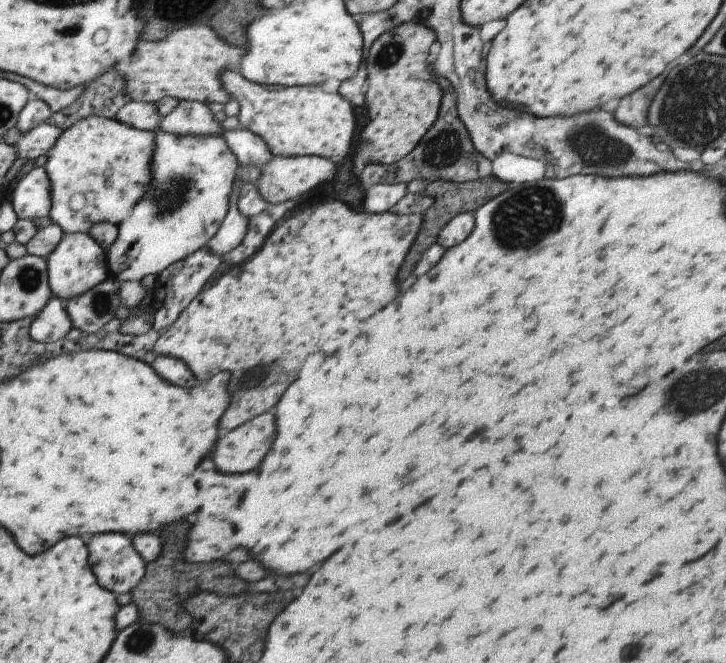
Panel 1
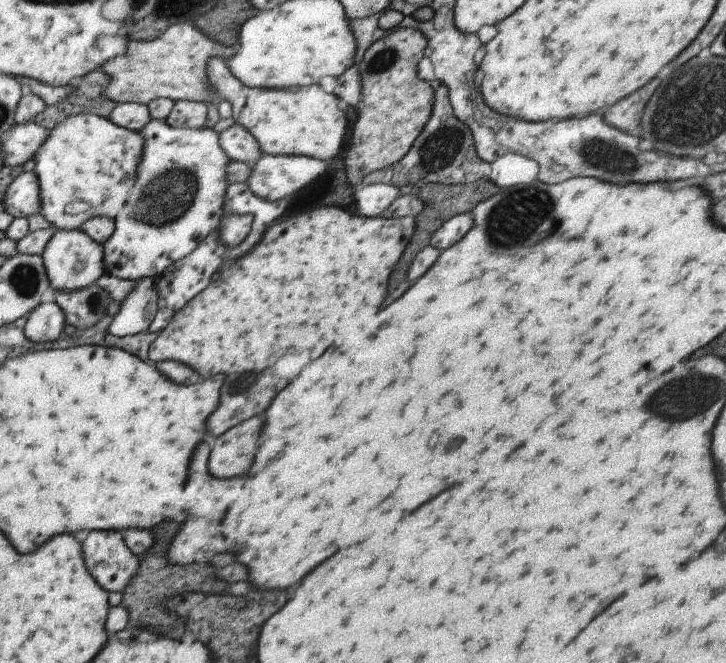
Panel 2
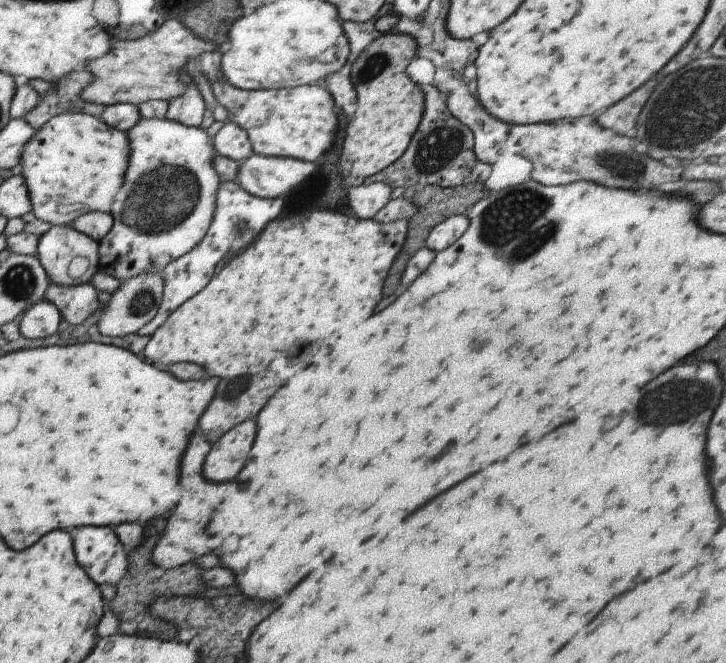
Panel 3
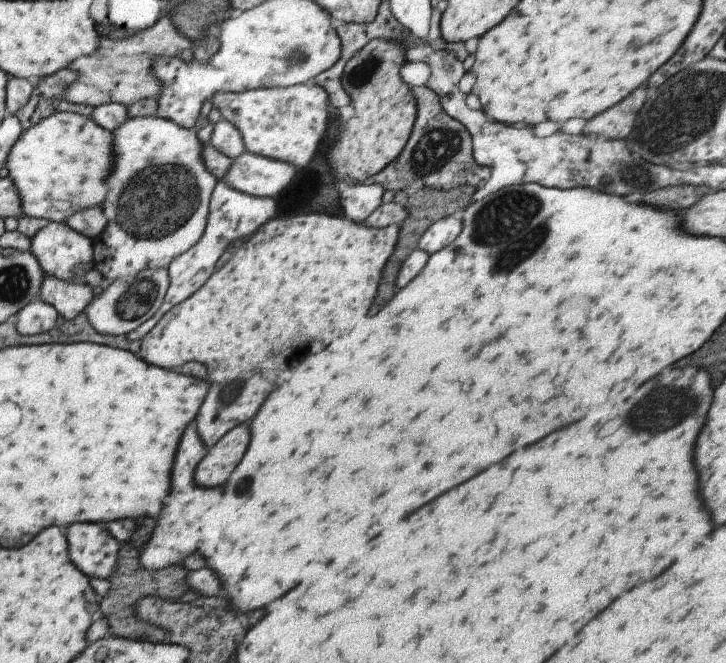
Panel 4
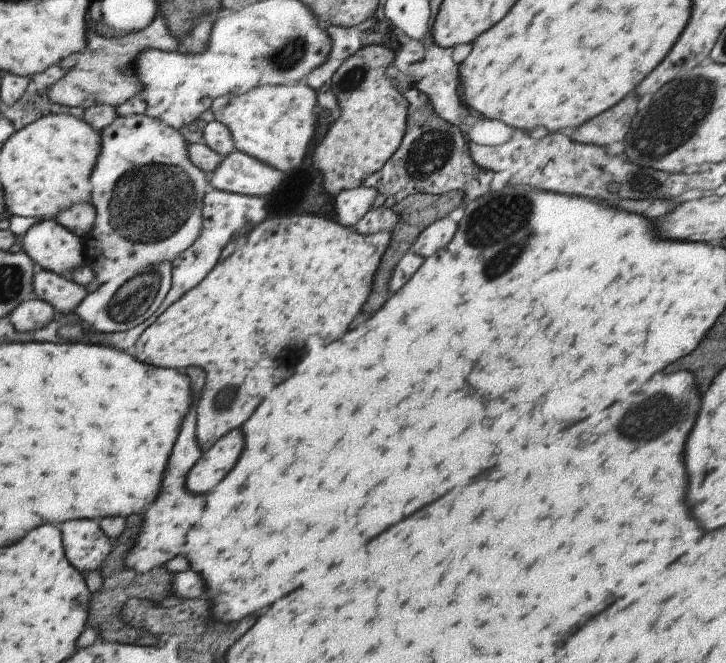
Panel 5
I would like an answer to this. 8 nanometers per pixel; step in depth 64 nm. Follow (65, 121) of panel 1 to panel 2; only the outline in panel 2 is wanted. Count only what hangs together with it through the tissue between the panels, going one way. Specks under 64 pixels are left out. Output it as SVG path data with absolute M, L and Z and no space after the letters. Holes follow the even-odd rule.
M93 70L75 78L71 96L55 106L45 106L45 110L33 118L33 124L39 124L49 130L57 122L73 114L95 114L99 118L107 118L113 106L117 106L103 94L107 84L109 76L103 70Z

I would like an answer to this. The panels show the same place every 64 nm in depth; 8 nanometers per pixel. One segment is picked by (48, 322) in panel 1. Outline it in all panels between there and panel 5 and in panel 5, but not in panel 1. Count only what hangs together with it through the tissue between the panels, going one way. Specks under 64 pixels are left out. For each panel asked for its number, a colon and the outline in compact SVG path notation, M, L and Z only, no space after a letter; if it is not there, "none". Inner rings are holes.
2: M47 302L35 306L23 324L23 334L29 342L53 342L59 336L63 336L63 326L65 326L65 316L59 310L59 304Z
3: M35 302L31 304L19 318L19 334L27 340L39 340L51 336L59 326L59 310L51 302Z
4: M31 302L15 314L15 330L19 336L41 336L51 332L57 322L57 312L45 302Z
5: M23 300L7 314L7 320L17 332L31 332L51 322L53 312L55 310L43 300Z

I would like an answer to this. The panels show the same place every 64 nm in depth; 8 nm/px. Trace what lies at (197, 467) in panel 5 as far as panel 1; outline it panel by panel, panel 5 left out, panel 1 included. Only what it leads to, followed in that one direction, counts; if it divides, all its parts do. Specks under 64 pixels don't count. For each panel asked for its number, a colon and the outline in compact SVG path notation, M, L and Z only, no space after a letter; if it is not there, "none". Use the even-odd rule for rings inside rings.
1: M265 412L239 428L223 434L213 452L213 464L219 472L241 474L259 466L263 454L275 438L275 416Z
2: M255 416L215 438L209 454L209 474L215 478L245 474L253 462L261 430L263 416Z
3: M253 418L225 432L215 444L211 444L211 450L203 464L203 476L211 482L233 480L249 456L253 438L255 438Z
4: M249 424L235 426L221 440L217 440L203 460L197 464L195 482L205 488L221 486L239 464L249 444Z

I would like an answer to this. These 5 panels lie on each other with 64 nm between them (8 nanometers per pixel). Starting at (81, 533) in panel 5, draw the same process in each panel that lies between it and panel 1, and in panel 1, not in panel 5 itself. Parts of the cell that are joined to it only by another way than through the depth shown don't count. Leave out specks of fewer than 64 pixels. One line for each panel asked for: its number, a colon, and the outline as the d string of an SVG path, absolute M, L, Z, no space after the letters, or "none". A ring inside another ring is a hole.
1: M99 534L99 536L91 536L89 542L87 542L87 550L89 550L91 570L95 572L97 584L103 590L109 590L109 592L113 592L113 594L119 596L119 594L125 594L125 592L133 592L139 586L139 582L145 578L147 564L133 550L129 536L121 536L121 534Z
2: M89 532L81 542L83 566L93 582L109 592L123 592L137 572L139 560L125 546L121 532Z
3: M77 528L73 544L75 562L95 586L115 586L125 576L127 550L117 540L113 528Z
4: M71 524L67 528L67 558L89 580L107 580L115 574L119 546L103 524Z

